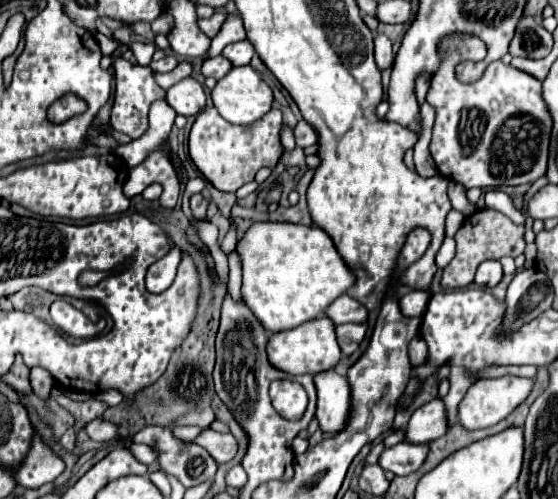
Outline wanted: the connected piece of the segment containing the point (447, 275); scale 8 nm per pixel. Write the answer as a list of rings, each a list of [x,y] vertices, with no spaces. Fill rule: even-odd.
[[[483,207],[481,211],[471,213],[463,225],[459,227],[459,231],[455,233],[455,241],[457,241],[457,255],[453,257],[453,261],[443,269],[443,287],[467,287],[473,283],[475,271],[477,267],[487,261],[487,259],[501,259],[505,255],[509,257],[517,257],[523,253],[525,249],[525,241],[523,241],[523,233],[525,227],[515,225],[507,215],[495,211],[495,209],[487,209]]]

